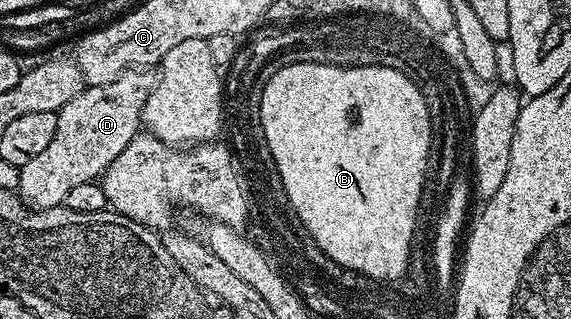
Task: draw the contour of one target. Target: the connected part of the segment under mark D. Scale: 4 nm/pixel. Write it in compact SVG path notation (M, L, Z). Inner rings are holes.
M136 68L134 70L128 70L126 74L123 74L116 80L116 82L110 82L109 84L101 84L100 86L87 86L81 91L73 100L69 100L69 104L65 104L57 112L57 133L53 135L53 141L45 147L44 150L37 156L33 156L33 160L29 160L29 164L19 167L19 189L17 191L20 198L23 199L25 205L32 210L48 210L54 206L64 205L69 196L69 192L73 192L73 188L77 188L77 184L85 184L86 182L96 181L106 170L109 168L109 164L113 164L113 160L117 160L117 156L121 156L121 152L125 152L125 148L128 144L135 139L135 135L140 133L141 123L143 120L143 109L145 104L149 100L151 95L151 89L155 86L155 78L152 77L146 69Z

